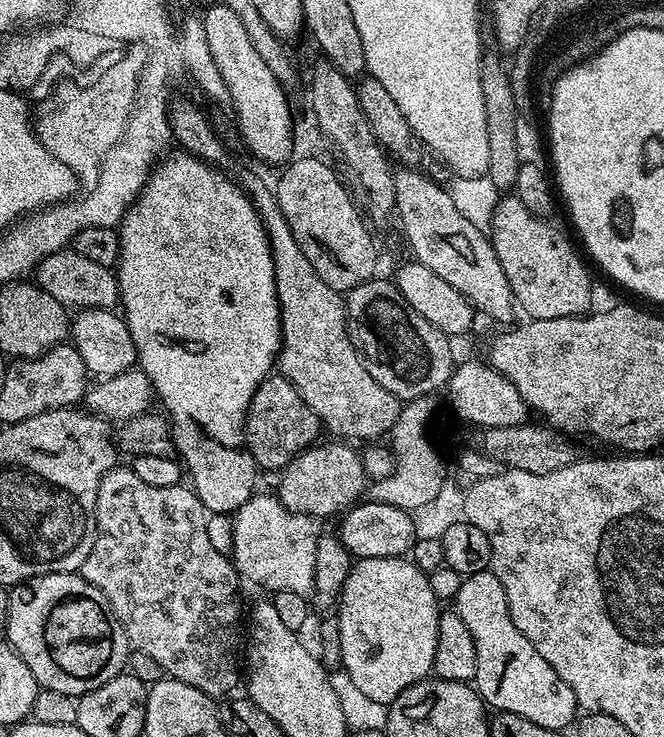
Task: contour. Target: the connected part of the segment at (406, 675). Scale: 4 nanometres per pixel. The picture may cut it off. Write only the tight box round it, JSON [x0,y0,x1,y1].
[335,558,441,703]

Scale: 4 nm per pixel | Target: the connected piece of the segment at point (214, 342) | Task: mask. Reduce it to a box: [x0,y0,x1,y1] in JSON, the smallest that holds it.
[114,150,280,514]

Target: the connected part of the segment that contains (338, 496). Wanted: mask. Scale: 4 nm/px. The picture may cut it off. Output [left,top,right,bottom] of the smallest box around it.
[278,442,366,518]

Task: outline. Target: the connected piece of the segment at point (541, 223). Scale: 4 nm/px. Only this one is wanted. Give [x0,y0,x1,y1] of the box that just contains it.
[490,194,593,320]

